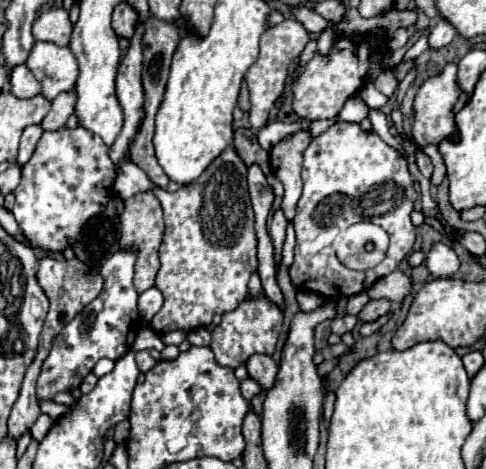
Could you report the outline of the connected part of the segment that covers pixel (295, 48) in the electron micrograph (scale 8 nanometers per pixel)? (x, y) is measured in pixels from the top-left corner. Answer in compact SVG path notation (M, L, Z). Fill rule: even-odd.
M284 19L282 23L268 27L264 31L264 35L260 39L260 57L246 73L246 83L248 83L248 91L250 91L250 103L252 103L250 123L254 129L262 129L266 125L266 119L268 119L268 113L270 113L274 101L284 91L288 71L292 69L294 61L300 57L300 53L308 41L310 41L310 33L296 19Z

